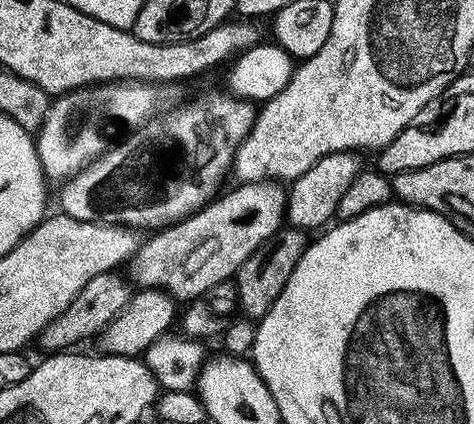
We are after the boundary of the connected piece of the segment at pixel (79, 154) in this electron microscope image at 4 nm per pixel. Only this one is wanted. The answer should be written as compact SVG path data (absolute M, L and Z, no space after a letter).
M111 80L107 84L90 84L83 88L77 88L74 92L66 92L58 95L49 105L49 113L35 133L37 156L41 160L41 167L45 170L46 177L57 179L57 182L74 176L85 165L99 156L110 151L111 144L105 136L113 136L117 128L137 128L154 119L153 107L157 104L158 89L152 83L143 80Z

